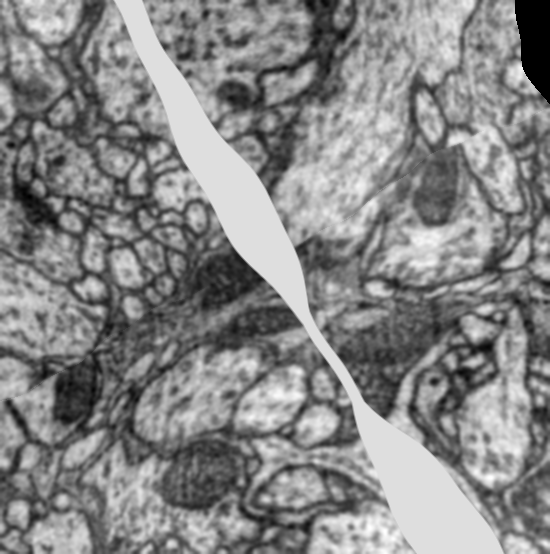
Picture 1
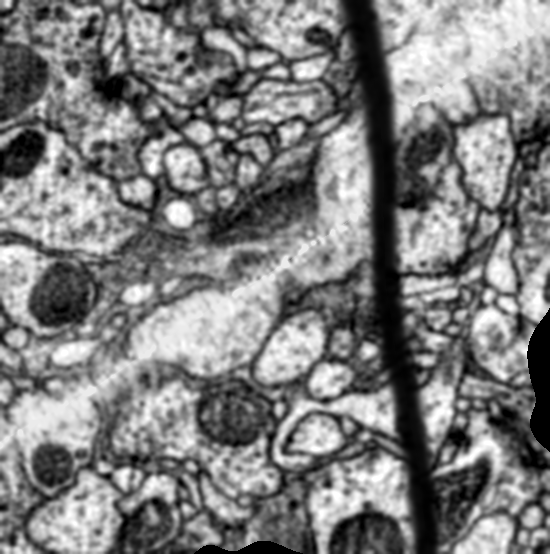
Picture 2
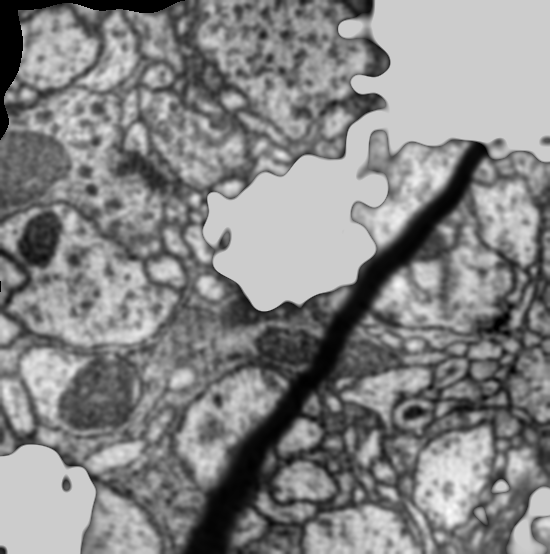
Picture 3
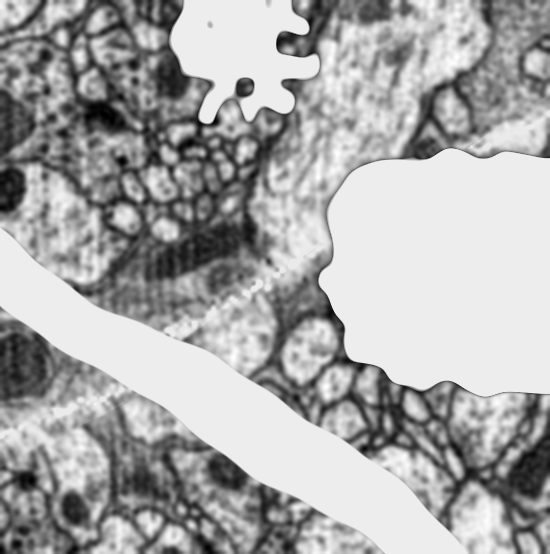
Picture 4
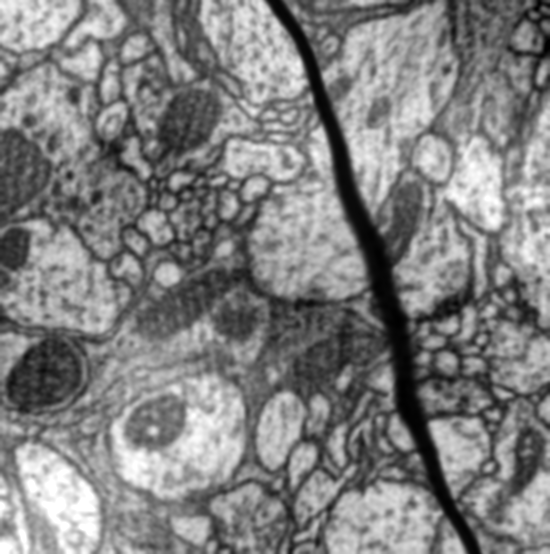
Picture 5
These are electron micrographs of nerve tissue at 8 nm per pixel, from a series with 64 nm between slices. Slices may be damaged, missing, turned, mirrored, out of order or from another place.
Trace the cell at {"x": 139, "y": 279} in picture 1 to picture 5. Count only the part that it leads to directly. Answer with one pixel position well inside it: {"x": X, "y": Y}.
{"x": 155, "y": 225}

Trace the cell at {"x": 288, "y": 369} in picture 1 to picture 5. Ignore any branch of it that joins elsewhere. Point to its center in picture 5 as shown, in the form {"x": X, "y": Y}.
{"x": 281, "y": 423}

